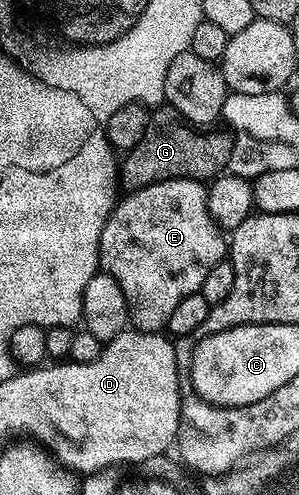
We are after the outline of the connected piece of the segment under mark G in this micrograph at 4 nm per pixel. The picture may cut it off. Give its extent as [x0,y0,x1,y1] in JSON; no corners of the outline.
[120,104,234,192]

